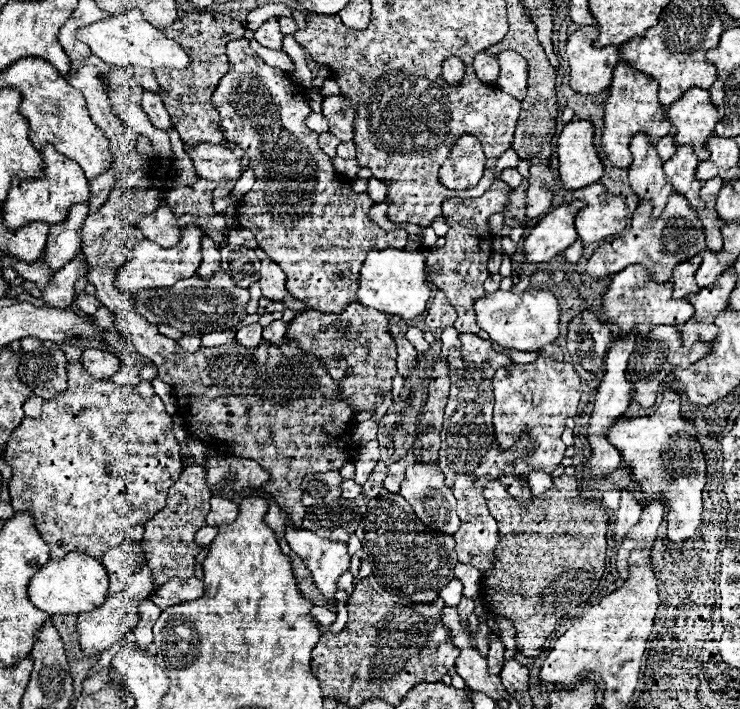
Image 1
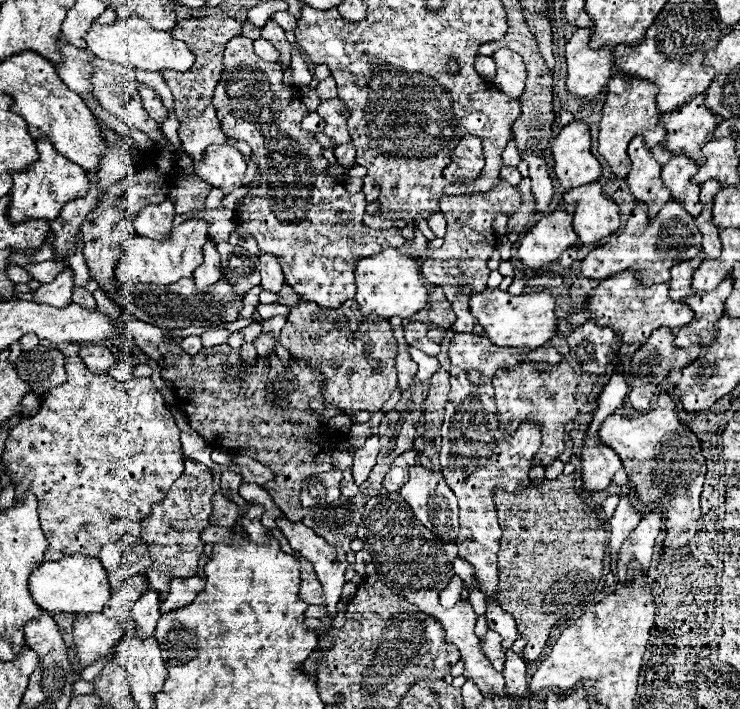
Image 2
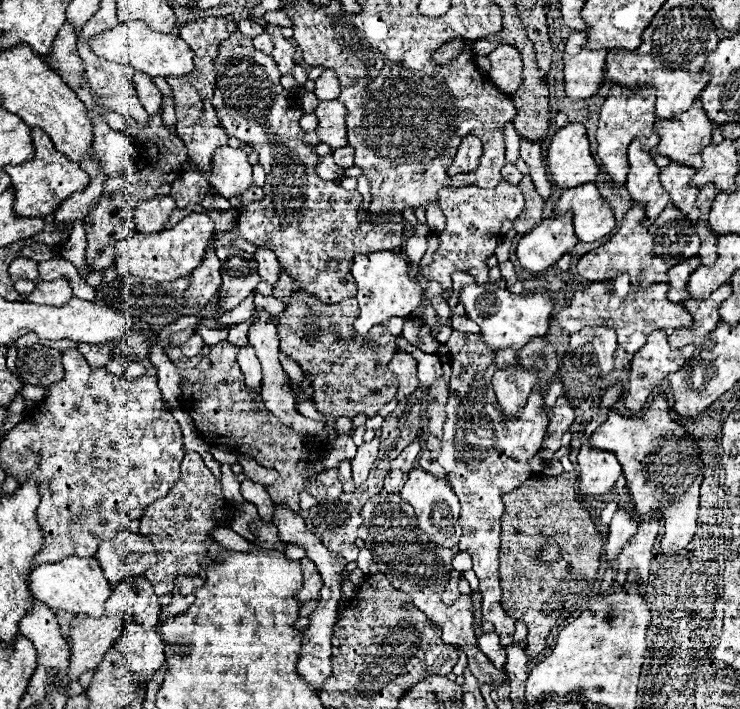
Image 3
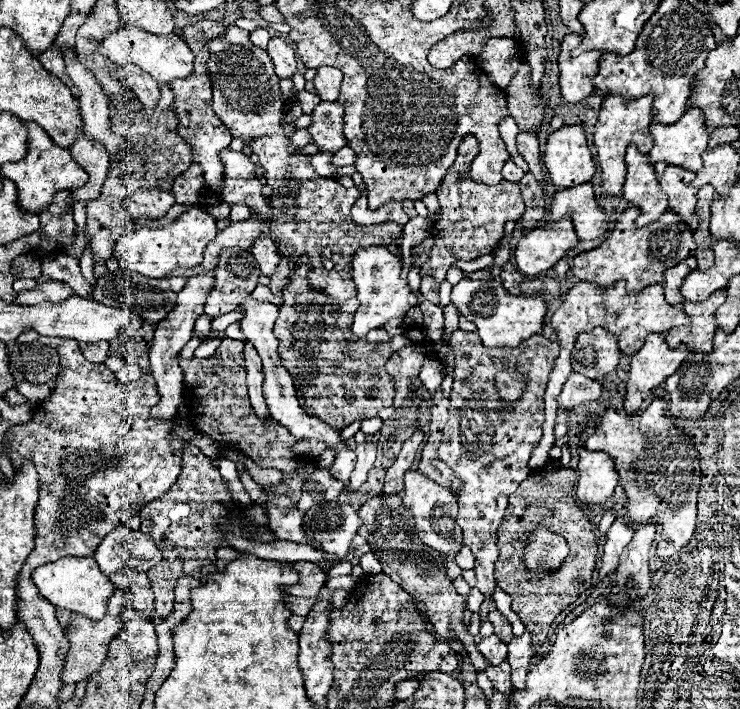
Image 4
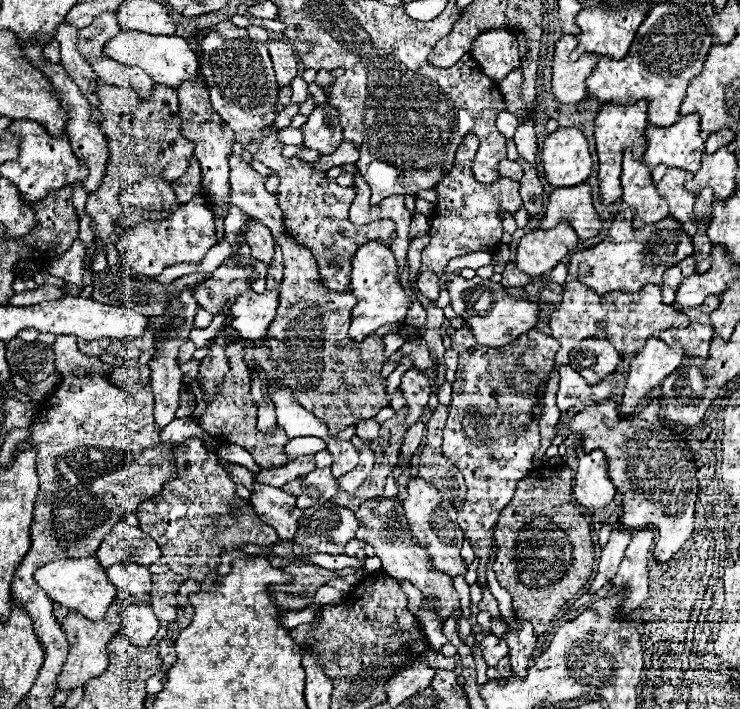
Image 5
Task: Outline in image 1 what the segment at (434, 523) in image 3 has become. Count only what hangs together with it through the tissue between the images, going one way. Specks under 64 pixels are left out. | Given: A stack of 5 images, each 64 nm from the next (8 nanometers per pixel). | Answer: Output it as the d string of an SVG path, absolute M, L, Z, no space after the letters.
M418 462L414 466L408 466L406 468L406 478L404 478L398 494L404 496L412 504L416 516L424 524L428 524L432 530L438 530L438 532L444 532L444 534L452 536L456 532L456 528L460 526L460 518L456 516L456 498L452 496L452 490L446 488L444 476L442 476L442 472L436 464Z

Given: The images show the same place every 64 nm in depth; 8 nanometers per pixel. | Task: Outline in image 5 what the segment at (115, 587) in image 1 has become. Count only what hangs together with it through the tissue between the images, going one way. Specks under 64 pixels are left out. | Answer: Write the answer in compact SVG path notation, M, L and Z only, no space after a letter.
M126 522L116 524L96 550L96 558L104 570L122 562L150 566L160 556L162 552L158 544L150 536L146 536L140 528L134 528Z

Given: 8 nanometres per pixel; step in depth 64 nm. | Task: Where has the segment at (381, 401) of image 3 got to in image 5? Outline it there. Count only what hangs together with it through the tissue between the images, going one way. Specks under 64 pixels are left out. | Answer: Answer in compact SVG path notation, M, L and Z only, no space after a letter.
M230 154L228 164L230 164L230 204L240 206L244 212L250 214L250 218L260 220L262 224L268 227L274 240L276 240L276 244L282 248L284 262L286 262L284 280L280 284L280 306L278 306L276 318L268 330L270 340L266 344L254 344L254 342L244 340L244 344L246 344L244 346L244 352L246 352L244 360L246 360L248 368L252 370L254 362L258 360L266 378L268 380L274 378L276 382L284 384L286 388L292 388L294 396L298 398L302 408L306 408L308 412L318 416L324 424L328 424L332 434L338 434L344 428L358 424L360 420L374 418L384 406L390 406L390 400L386 398L386 384L388 382L380 376L380 370L382 370L384 360L386 360L382 336L372 334L372 338L366 338L360 344L350 340L348 326L350 326L350 312L356 306L356 298L352 294L332 292L318 282L318 268L316 268L316 260L314 260L312 252L308 248L294 244L284 234L282 210L276 204L276 194L266 192L264 178L248 162L244 162L244 158L238 154Z

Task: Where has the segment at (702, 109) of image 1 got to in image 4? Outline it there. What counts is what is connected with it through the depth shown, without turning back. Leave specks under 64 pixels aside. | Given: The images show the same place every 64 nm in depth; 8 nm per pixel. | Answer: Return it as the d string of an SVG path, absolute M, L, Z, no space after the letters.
M690 106L684 112L684 116L678 122L674 122L674 124L652 124L650 126L650 132L654 136L654 146L648 152L650 164L656 164L658 160L664 160L666 164L674 164L674 166L680 166L680 168L688 168L692 172L698 172L702 168L700 154L708 148L710 132L706 128L704 114L702 114L700 108Z

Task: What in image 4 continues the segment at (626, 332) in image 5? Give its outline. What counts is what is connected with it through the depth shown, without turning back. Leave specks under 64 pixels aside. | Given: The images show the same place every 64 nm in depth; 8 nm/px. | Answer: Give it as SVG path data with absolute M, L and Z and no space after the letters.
M580 282L574 288L570 288L564 304L552 316L552 326L558 334L558 342L560 342L562 350L560 350L560 356L558 356L556 366L554 366L550 380L548 380L546 398L544 398L546 400L544 436L530 458L530 468L532 470L544 468L544 464L548 462L548 452L554 446L554 422L556 422L556 408L558 408L556 398L560 396L562 386L564 386L566 378L570 376L570 374L566 374L566 372L570 372L570 352L572 352L574 340L580 332L590 332L596 326L606 328L608 332L618 336L618 348L622 350L622 354L630 356L642 348L648 334L668 332L676 326L688 326L688 324L690 324L690 316L684 314L682 306L672 306L664 300L664 286L662 284L652 284L636 294L626 290L626 282L618 282L616 286L596 286L592 282Z

